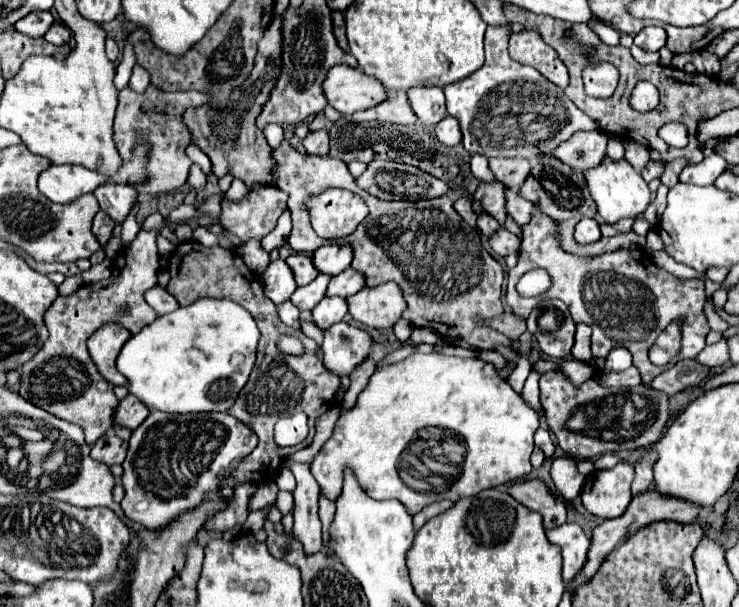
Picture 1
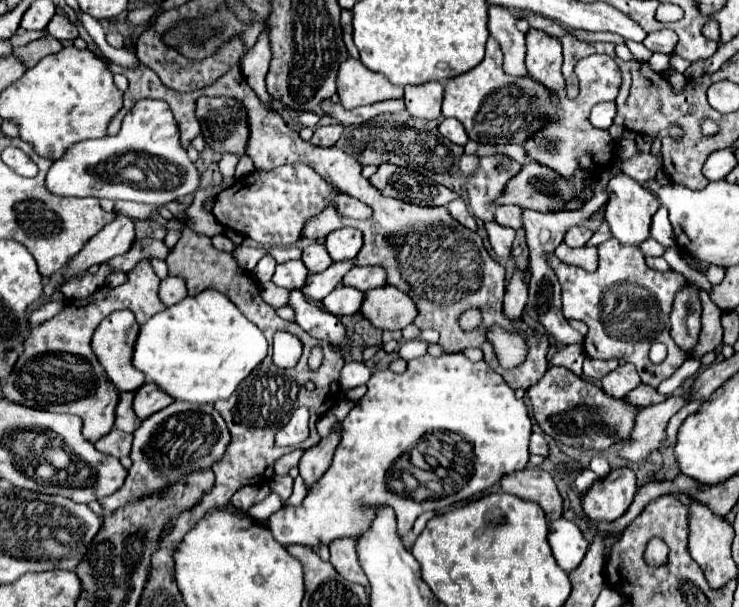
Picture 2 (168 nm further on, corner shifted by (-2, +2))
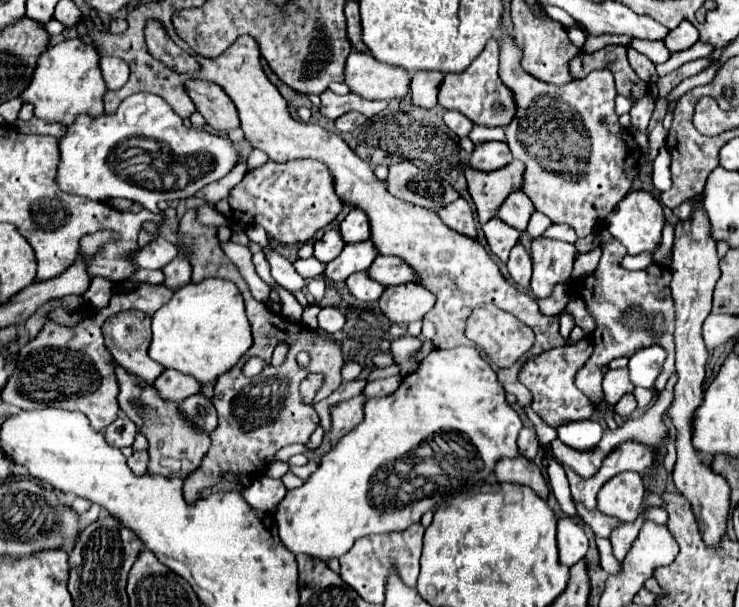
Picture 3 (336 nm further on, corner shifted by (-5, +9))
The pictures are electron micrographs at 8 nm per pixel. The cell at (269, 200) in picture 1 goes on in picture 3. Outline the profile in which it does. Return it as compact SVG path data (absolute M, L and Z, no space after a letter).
M295 159L287 163L273 163L267 161L263 167L251 169L239 185L235 185L227 197L227 203L231 207L231 221L243 223L243 225L261 225L271 239L285 245L301 245L309 241L319 229L329 225L337 219L343 205L333 189L333 175L329 175L327 165L321 165L321 161L313 159Z

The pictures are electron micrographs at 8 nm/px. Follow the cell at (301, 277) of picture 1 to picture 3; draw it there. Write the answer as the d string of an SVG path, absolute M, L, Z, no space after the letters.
M331 229L331 231L325 231L325 235L319 241L315 241L315 257L319 261L329 263L329 261L333 261L343 251L345 243L341 241L339 235L341 233L337 229Z

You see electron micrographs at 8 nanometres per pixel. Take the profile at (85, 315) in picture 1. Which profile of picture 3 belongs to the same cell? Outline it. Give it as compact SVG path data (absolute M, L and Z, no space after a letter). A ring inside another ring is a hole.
M143 283L139 289L115 293L109 307L89 313L77 327L61 327L57 323L47 323L39 331L39 335L21 347L17 355L17 365L13 375L9 377L1 397L5 403L19 409L39 409L39 407L57 407L69 411L81 411L91 421L95 431L103 431L117 419L117 393L119 385L113 371L113 361L109 351L103 345L101 325L107 317L117 315L121 311L137 309L147 315L153 315L161 305L171 299L173 291L165 285L149 285ZM43 355L43 361L39 361ZM45 355L53 357L45 357Z

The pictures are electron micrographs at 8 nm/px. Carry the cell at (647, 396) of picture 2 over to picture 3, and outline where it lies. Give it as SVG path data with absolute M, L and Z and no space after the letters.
M627 393L627 395L615 405L615 413L619 413L621 417L629 417L629 415L633 413L633 409L635 409L635 397L633 397L633 393Z

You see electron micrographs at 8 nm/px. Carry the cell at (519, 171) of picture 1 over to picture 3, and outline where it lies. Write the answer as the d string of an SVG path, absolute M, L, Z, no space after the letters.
M487 141L475 147L469 165L479 171L495 171L511 161L513 161L513 155L509 153L509 147L505 145L505 141Z

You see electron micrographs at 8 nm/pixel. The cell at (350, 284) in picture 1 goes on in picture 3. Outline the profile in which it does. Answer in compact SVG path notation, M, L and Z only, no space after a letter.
M379 255L369 267L369 275L371 279L379 281L385 287L419 281L417 273L407 263L401 257L393 257L393 255Z

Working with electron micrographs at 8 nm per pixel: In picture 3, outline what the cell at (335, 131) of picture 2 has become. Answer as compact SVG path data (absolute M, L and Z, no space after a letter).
M349 111L349 113L345 113L345 115L341 115L337 121L335 121L335 127L337 127L337 131L341 131L341 133L349 133L349 131L355 131L359 125L363 125L367 121L367 117L365 115L361 115L361 113L357 113L357 111Z

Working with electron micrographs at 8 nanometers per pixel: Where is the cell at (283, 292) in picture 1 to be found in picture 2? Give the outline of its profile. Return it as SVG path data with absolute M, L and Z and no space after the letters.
M290 260L284 264L276 266L276 272L272 276L272 282L276 286L282 286L286 290L294 290L294 288L302 288L306 282L308 270L300 260Z

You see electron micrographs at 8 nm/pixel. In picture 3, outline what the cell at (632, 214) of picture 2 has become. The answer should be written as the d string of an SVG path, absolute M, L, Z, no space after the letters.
M631 191L623 201L619 201L605 219L605 227L611 231L615 239L619 239L629 255L639 255L639 253L653 253L659 243L661 243L661 231L665 227L665 215L663 207L653 199L651 193L647 191Z

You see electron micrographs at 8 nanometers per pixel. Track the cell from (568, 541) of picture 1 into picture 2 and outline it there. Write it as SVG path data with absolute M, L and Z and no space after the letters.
M566 518L550 522L548 542L558 566L564 572L572 572L574 568L578 568L578 564L588 552L588 542L582 536L580 528Z

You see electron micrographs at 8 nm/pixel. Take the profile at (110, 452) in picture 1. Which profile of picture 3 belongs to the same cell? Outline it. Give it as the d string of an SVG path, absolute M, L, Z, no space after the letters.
M117 417L107 429L105 429L105 439L111 447L123 449L123 447L131 447L137 435L137 425L133 425L133 421L129 421L129 417Z

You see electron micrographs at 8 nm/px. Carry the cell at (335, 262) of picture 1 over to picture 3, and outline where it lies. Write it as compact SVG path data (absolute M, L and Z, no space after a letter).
M351 209L349 215L341 221L341 237L345 243L353 243L353 241L365 241L371 237L371 229L369 229L369 219L365 217L365 211L361 209Z

